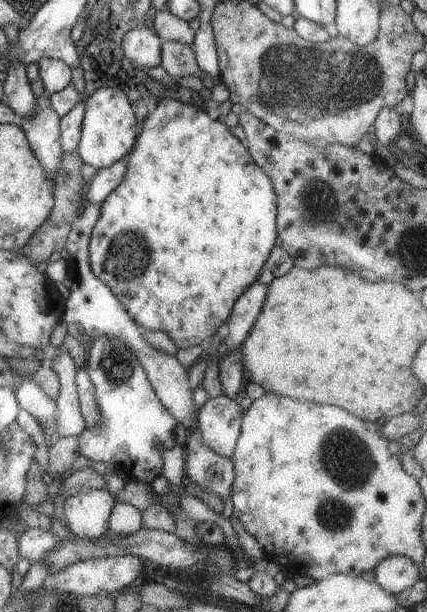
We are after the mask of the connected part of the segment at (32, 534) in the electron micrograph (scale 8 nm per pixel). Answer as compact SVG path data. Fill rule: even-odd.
M26 529L18 536L18 554L23 559L27 559L31 564L43 562L44 557L50 550L61 543L61 538L53 534L50 530L43 531L37 529Z

